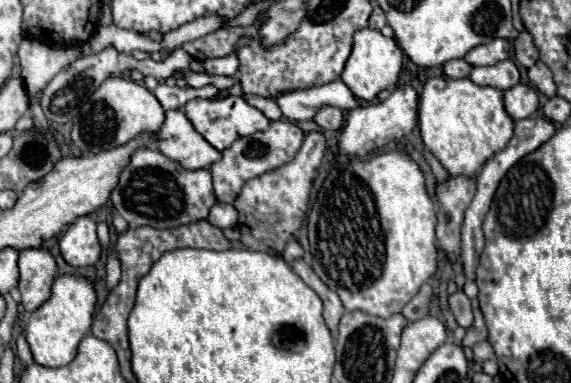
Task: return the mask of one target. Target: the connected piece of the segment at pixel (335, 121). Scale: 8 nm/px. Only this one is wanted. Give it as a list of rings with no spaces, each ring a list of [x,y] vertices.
[[[322,107],[316,115],[314,121],[322,127],[322,129],[334,129],[338,131],[342,127],[344,121],[344,113],[338,107]]]

